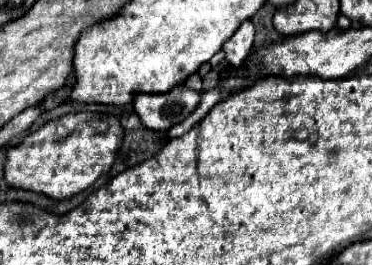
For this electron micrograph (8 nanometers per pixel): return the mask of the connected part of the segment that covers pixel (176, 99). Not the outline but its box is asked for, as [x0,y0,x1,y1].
[133,85,199,129]

